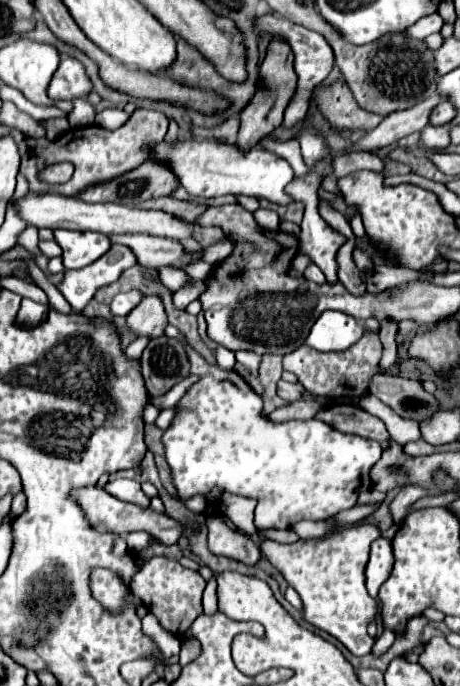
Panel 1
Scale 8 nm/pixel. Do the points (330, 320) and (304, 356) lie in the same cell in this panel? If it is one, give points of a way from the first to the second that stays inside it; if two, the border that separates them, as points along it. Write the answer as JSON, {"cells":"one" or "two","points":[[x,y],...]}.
{"cells":"two","points":[[306,344],[322,352],[346,351],[361,339],[362,334],[367,332]]}

